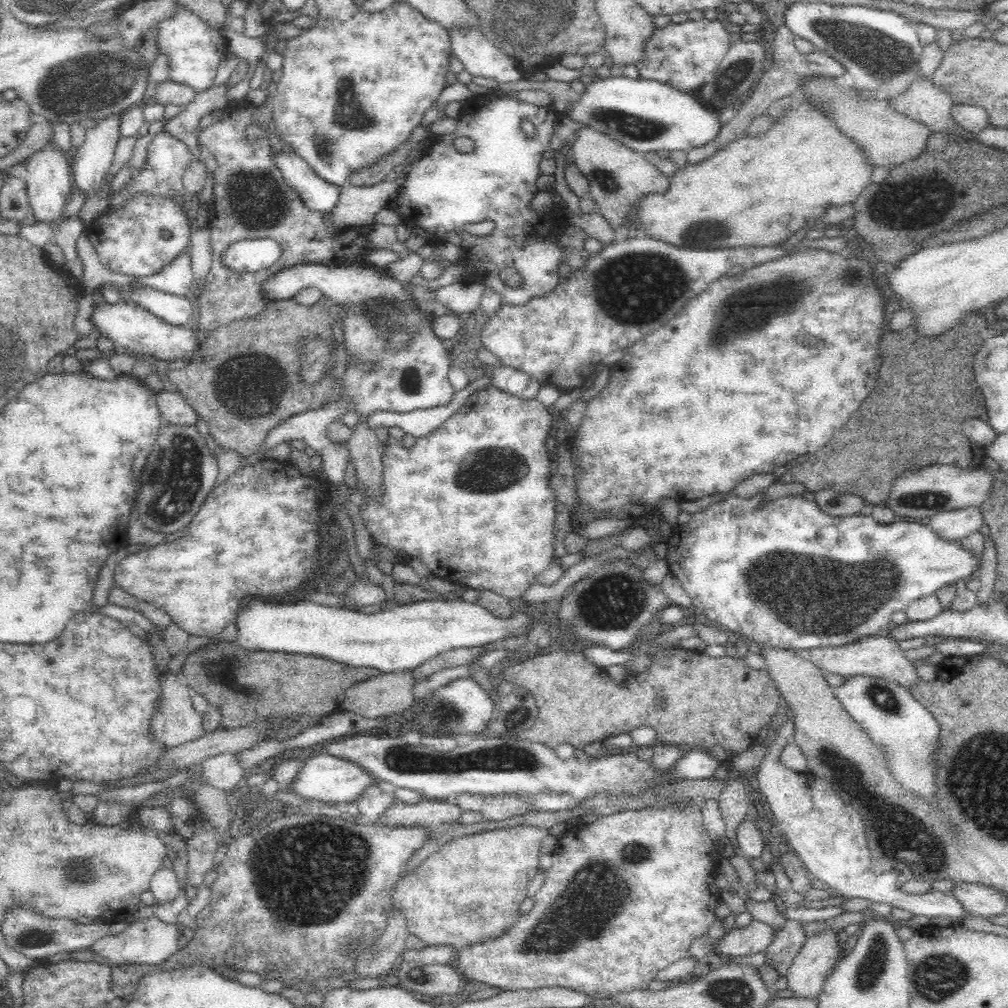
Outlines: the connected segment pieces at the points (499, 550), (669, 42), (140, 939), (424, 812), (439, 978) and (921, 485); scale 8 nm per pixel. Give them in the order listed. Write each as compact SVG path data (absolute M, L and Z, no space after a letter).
M488 386L471 394L462 408L441 424L434 432L416 439L412 448L404 448L398 442L393 442L382 453L383 482L385 487L384 500L375 504L370 500L366 492L363 492L362 484L357 483L357 497L363 496L364 506L359 510L362 522L368 529L370 536L382 546L396 550L404 557L404 562L419 558L428 571L434 572L436 577L448 580L450 583L468 587L473 590L490 590L510 599L516 603L532 584L537 583L537 577L544 571L552 560L556 560L552 550L554 540L554 494L548 488L548 476L550 476L550 456L546 452L546 438L552 428L552 416L550 412L540 404L536 398L518 398L517 395L508 394L498 387Z
M718 19L686 20L681 23L669 23L657 28L646 50L646 58L635 66L640 73L639 79L653 79L669 84L678 91L695 90L712 80L712 72L718 68L733 43L727 23Z
M154 914L147 918L137 918L134 924L128 924L117 935L108 934L98 938L89 949L102 956L105 962L113 965L144 964L156 966L178 950L178 937L181 926L178 923L166 923Z
M422 799L415 804L407 804L397 800L386 812L386 826L427 826L435 828L458 821L463 810L443 800Z
M399 961L393 969L398 977L398 986L413 992L417 996L426 995L434 997L442 994L454 996L462 991L462 975L456 967L443 964L417 964L414 962Z
M934 464L934 466L926 466L918 472L904 472L904 474L896 474L894 479L890 480L888 486L887 499L885 504L888 504L890 510L894 510L896 519L899 518L920 518L920 521L927 521L932 518L930 516L930 508L918 508L918 506L906 506L904 504L904 496L910 494L923 494L932 492L934 495L940 494L944 496L942 504L932 506L934 510L956 510L958 507L970 507L971 503L976 503L977 506L982 506L982 502L986 500L987 492L990 491L992 471L988 471L983 464L964 468L958 466L946 466L946 464Z

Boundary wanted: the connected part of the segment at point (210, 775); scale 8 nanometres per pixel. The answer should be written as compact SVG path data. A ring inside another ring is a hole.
M224 752L210 756L201 762L201 767L206 782L223 791L242 787L246 780L244 768L237 762L235 753Z

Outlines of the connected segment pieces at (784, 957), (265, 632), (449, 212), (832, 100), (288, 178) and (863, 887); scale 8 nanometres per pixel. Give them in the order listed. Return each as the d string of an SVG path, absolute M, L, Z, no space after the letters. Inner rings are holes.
M787 919L784 926L778 929L772 944L765 948L765 964L771 964L781 976L785 976L800 948L804 946L804 930L800 922Z
M437 599L422 600L403 605L394 605L375 612L365 614L360 611L332 607L314 602L286 602L284 605L278 602L250 602L241 610L236 626L238 635L236 643L249 651L272 651L298 653L302 655L314 655L329 658L347 666L368 666L381 670L382 673L411 670L424 664L433 656L438 656L447 650L454 648L470 648L488 645L500 638L516 636L532 628L534 620L526 612L518 612L518 616L512 616L510 620L500 620L494 617L478 604L468 603L459 599L438 601Z
M492 95L488 100L482 98L482 106L470 106L468 102L465 103L464 112L458 119L460 122L457 129L453 133L436 136L420 160L405 166L398 196L388 203L388 207L400 214L402 224L408 228L424 229L428 239L433 237L443 239L449 232L456 232L464 238L461 257L470 266L466 276L472 280L478 280L484 288L490 288L491 292L498 293L502 303L522 306L533 297L544 297L558 284L560 279L558 264L564 258L564 248L556 244L556 236L554 236L554 228L558 222L548 212L534 213L530 201L536 194L536 179L541 174L539 163L546 158L550 140L554 138L554 127L562 122L563 117L564 114L558 114L551 105L534 106L512 96L495 98ZM523 119L534 124L534 138L529 138L522 132ZM459 137L472 139L475 143L474 151L470 154L458 152L453 142ZM483 221L492 221L496 225L496 228L488 235L476 235L463 230L466 224ZM506 267L515 268L516 272L520 273L523 280L521 285L510 287L500 279L500 273Z
M816 78L806 79L800 86L799 95L813 96L814 99L826 102L826 107L838 115L838 127L846 136L852 140L857 140L862 144L870 160L876 166L898 165L907 160L917 158L922 150L926 148L926 142L932 132L923 123L911 120L904 114L896 113L894 109L886 105L886 102L878 101L878 98L860 98L857 89L842 88L835 79Z
M294 151L279 155L276 165L284 175L285 182L297 191L311 210L324 211L326 214L334 210L340 186L334 186L320 178Z
M791 711L787 721L779 729L776 739L769 743L765 757L756 769L754 794L771 818L779 822L786 839L788 839L790 850L795 851L813 881L847 899L866 898L870 902L884 902L884 904L908 910L913 915L920 914L929 918L932 918L932 916L950 916L957 923L966 915L968 917L978 917L975 914L969 914L950 891L930 890L924 894L906 894L900 891L895 875L878 876L874 873L869 840L866 839L865 823L860 811L852 803L842 799L821 775L818 777L808 770L792 771L785 763L781 762L783 746L794 738L795 720L793 719L793 713L794 711Z

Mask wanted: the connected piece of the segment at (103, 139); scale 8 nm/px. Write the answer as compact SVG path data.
M112 114L98 120L94 128L85 132L84 143L72 152L70 168L74 187L94 196L103 187L106 174L114 160L120 136L122 114Z

